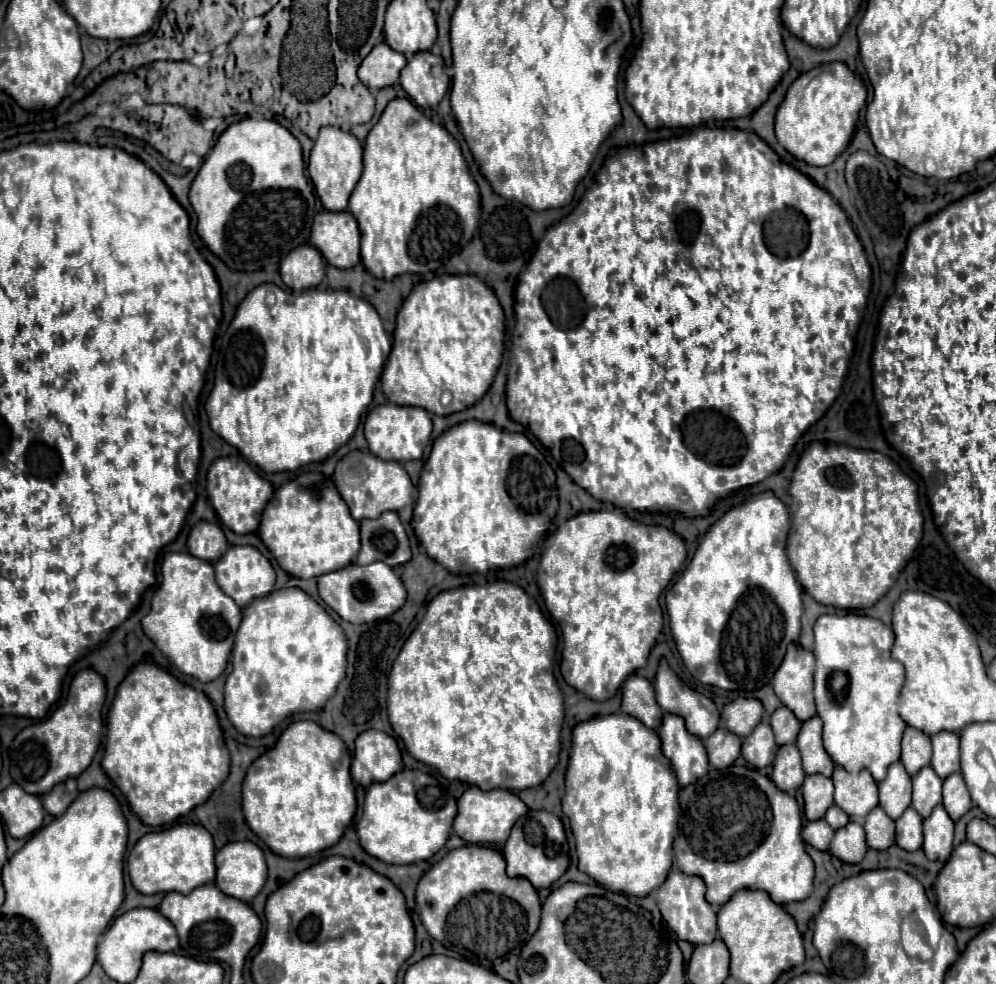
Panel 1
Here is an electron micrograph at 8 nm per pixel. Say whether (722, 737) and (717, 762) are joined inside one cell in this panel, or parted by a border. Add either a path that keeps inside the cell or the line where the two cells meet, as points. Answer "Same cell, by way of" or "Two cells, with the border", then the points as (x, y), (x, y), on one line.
Same cell, by way of (713, 752)

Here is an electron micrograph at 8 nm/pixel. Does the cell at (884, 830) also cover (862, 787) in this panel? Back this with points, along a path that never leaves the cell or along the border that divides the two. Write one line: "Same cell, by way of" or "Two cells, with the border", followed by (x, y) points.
Two cells, with the border (861, 821), (863, 819), (866, 819), (866, 816), (876, 806), (879, 805)

